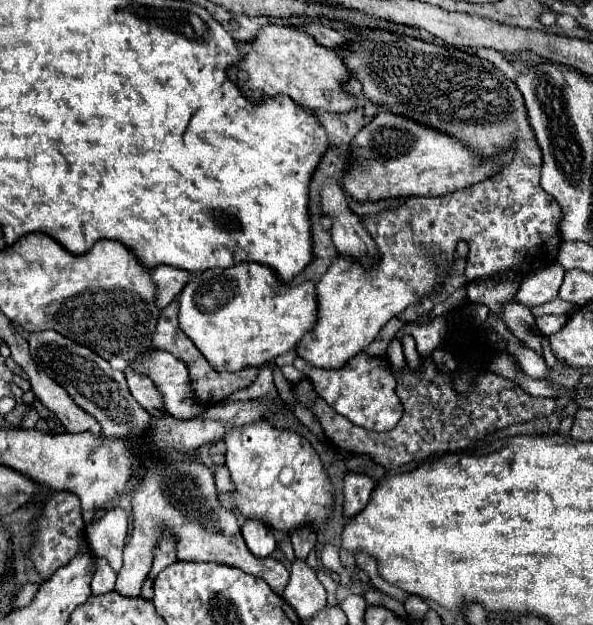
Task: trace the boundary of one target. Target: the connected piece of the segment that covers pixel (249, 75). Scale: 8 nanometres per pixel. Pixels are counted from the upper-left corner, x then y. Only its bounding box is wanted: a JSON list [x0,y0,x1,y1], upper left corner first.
[227,25,355,113]

